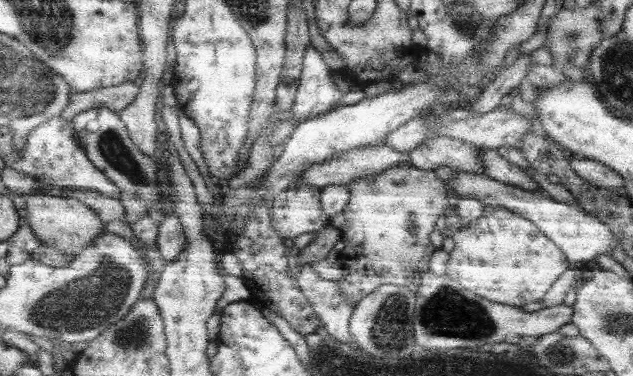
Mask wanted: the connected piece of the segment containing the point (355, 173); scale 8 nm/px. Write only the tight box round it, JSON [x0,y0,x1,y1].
[297,143,410,189]

